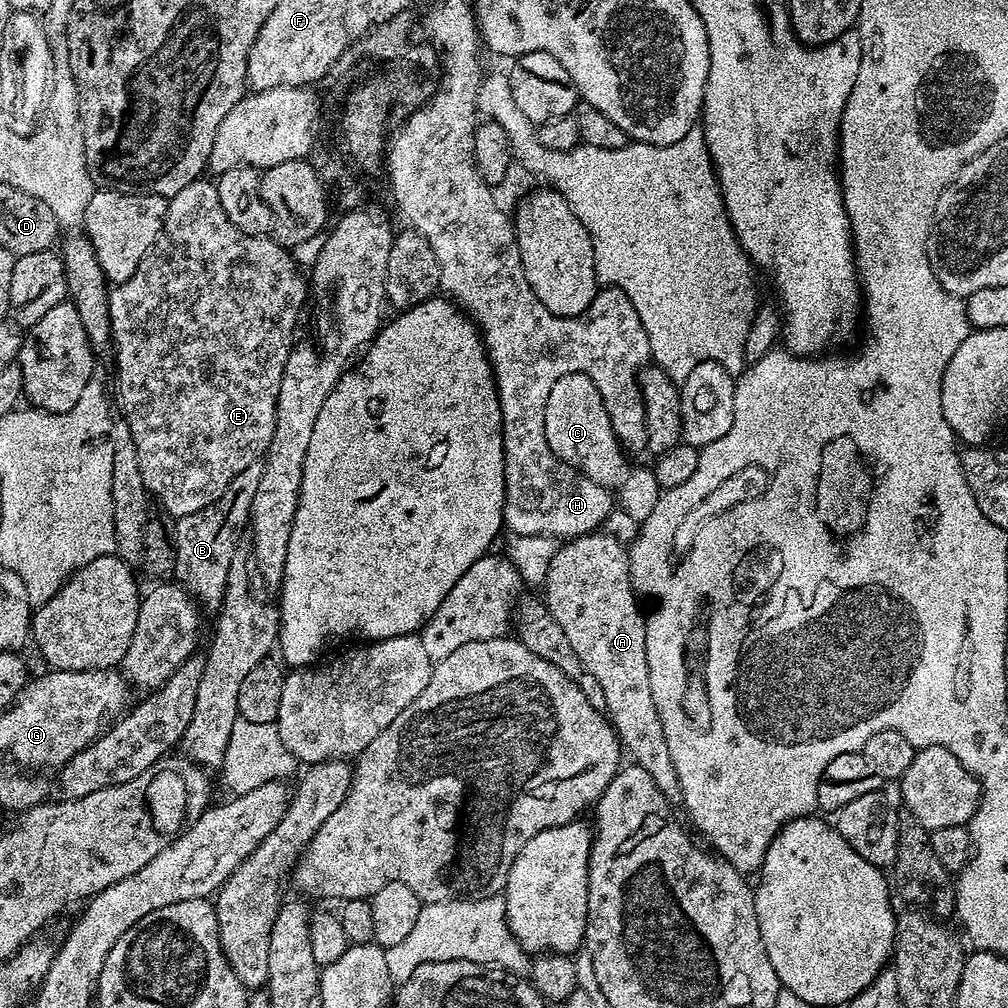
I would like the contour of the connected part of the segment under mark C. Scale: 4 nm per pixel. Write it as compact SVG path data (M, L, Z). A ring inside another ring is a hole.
M568 373L550 388L546 403L545 432L550 450L554 450L560 461L611 490L619 507L630 514L630 518L643 522L650 510L654 510L662 491L656 481L656 473L628 464L629 457L612 428L604 400L587 373Z

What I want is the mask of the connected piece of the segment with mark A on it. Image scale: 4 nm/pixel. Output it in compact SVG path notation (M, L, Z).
M603 530L571 537L557 547L554 558L550 560L542 585L542 599L558 626L562 626L570 646L574 646L574 654L582 658L582 666L586 666L586 670L590 670L590 674L598 678L598 686L602 686L602 694L606 694L606 715L612 729L616 731L623 751L632 755L634 763L642 766L642 770L646 770L646 774L654 778L658 790L662 790L668 803L676 806L681 803L678 776L674 774L674 762L670 758L666 734L662 730L662 722L658 718L658 710L654 706L650 690L650 666L646 662L645 613L642 608L640 612L641 601L632 586L628 554L629 549L621 541Z

